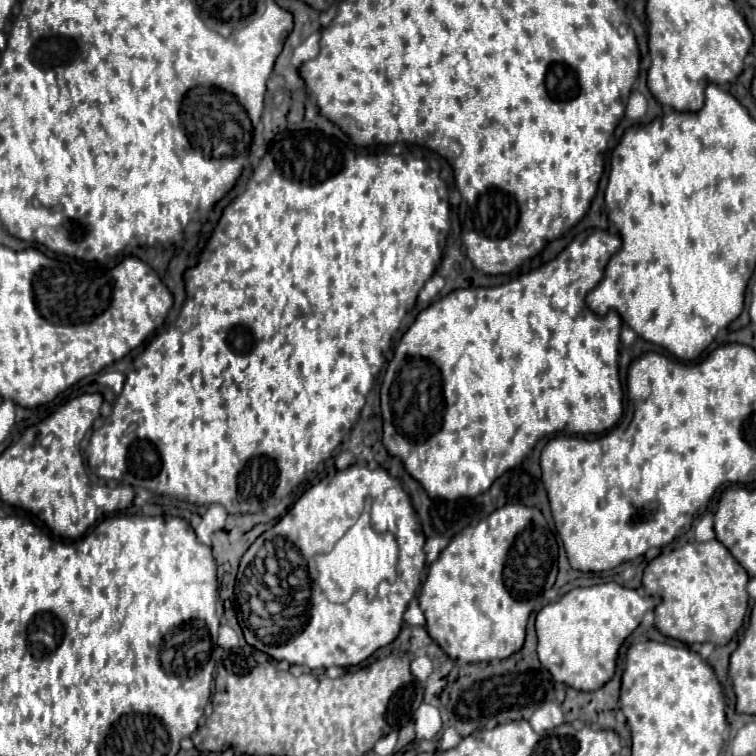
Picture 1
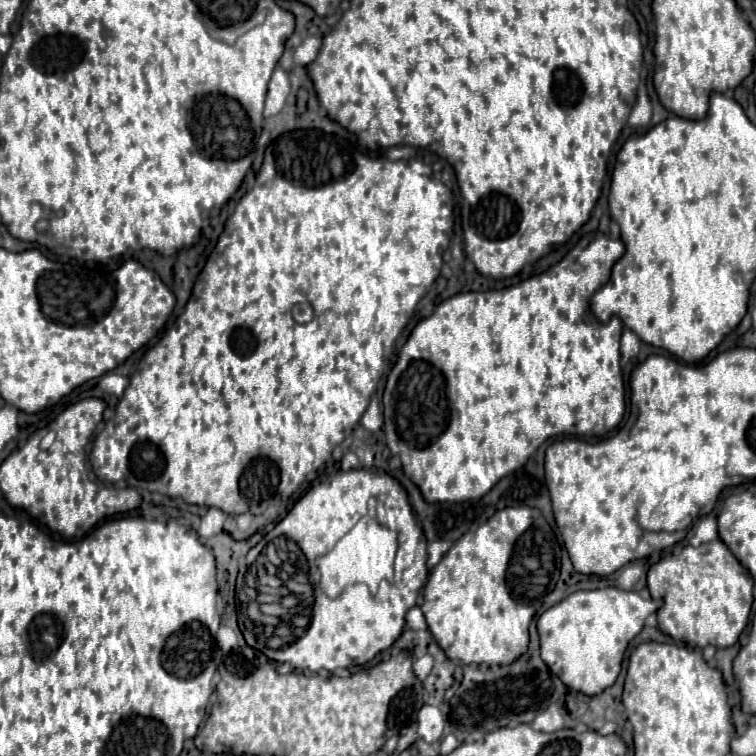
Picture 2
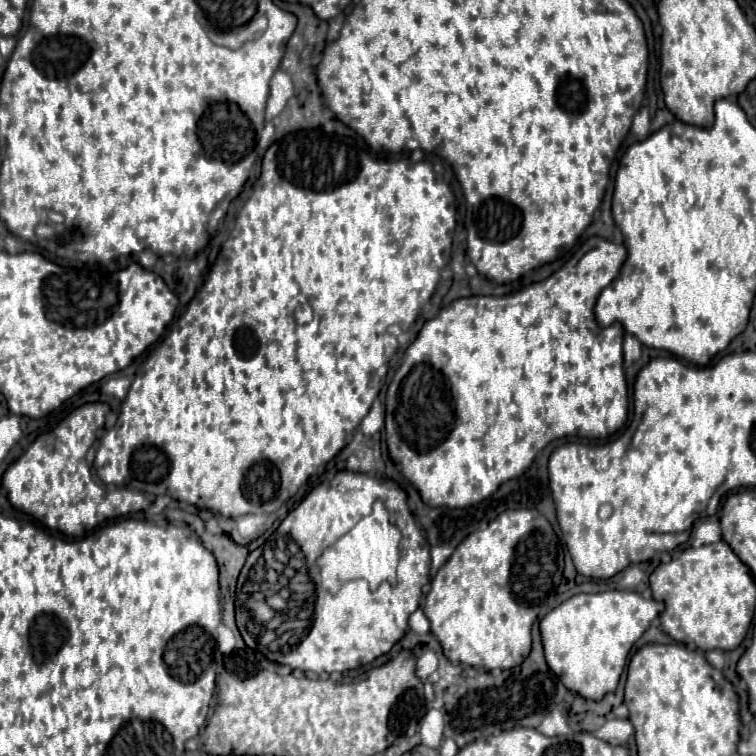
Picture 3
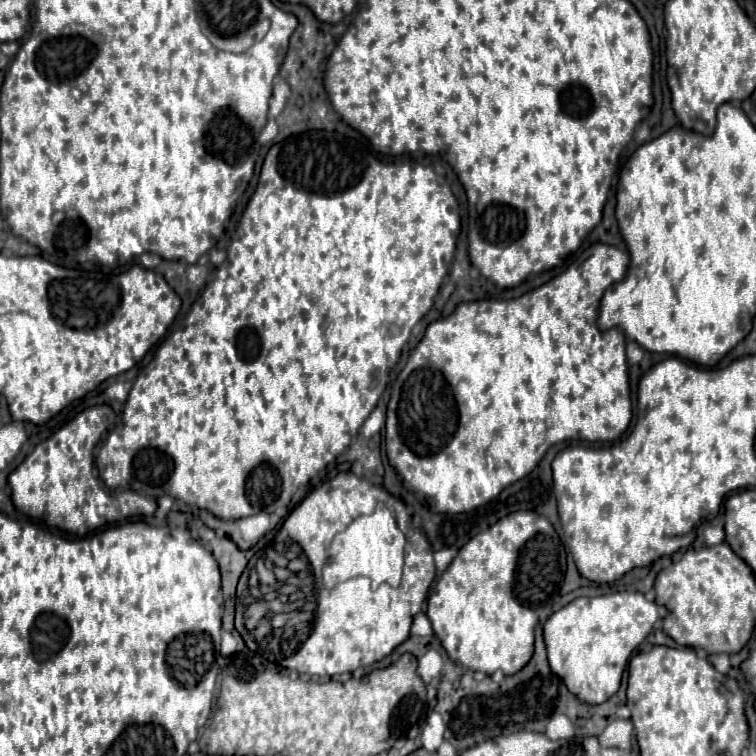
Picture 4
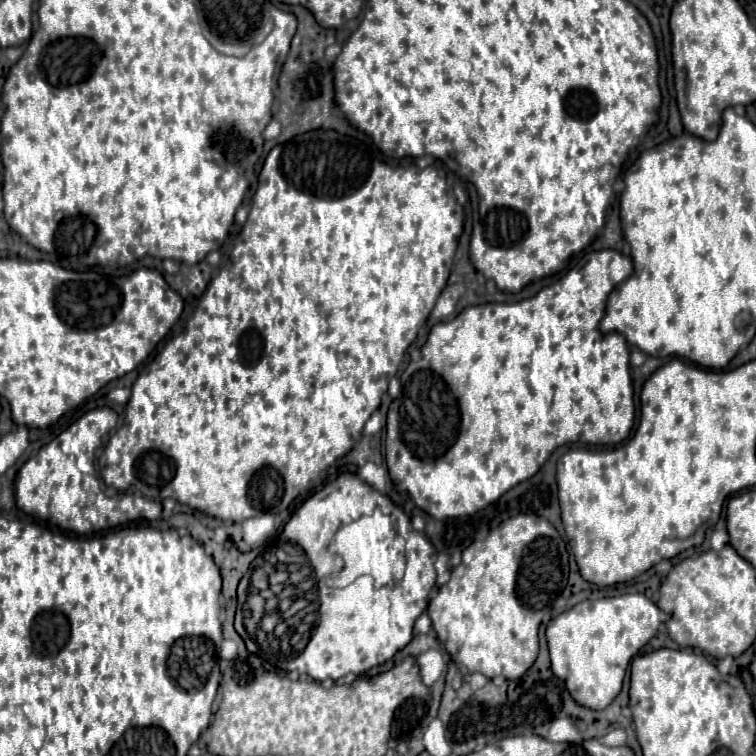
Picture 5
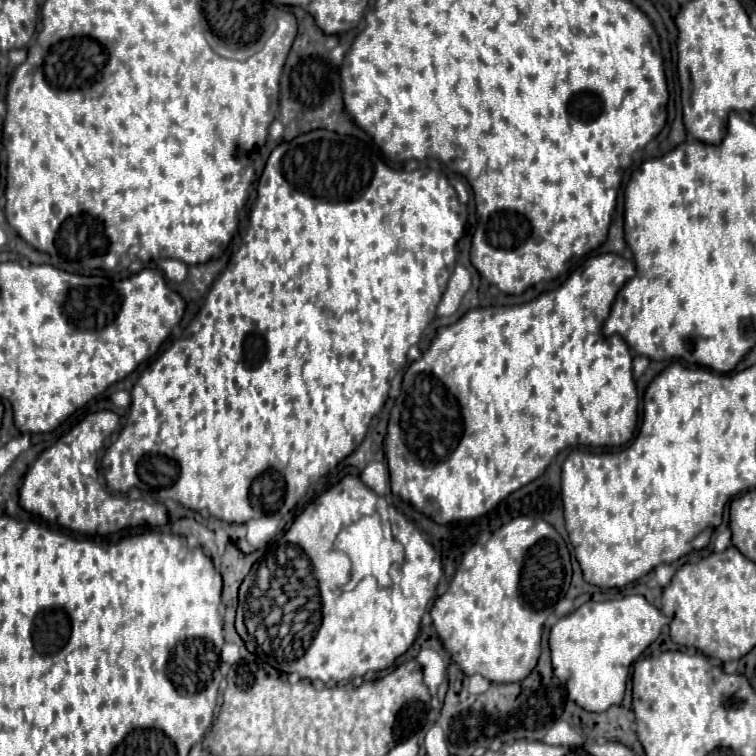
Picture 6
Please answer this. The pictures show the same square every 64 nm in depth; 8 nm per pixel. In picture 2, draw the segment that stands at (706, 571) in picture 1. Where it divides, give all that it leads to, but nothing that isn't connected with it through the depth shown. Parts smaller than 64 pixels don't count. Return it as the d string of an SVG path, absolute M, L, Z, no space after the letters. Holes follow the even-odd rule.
M700 519L692 523L692 528L682 541L666 552L670 558L660 560L658 564L654 564L648 570L647 588L652 598L661 598L664 602L662 608L658 610L658 626L662 628L664 634L668 634L674 640L680 640L684 644L694 644L698 648L706 648L706 646L728 648L738 642L740 634L744 632L744 628L748 624L748 616L750 616L752 602L754 602L754 578L736 560L736 556L732 556L732 552L728 552L728 546L722 540L703 544L700 544L700 538L696 541L697 536L694 532L698 528ZM694 537L695 543L689 544Z

